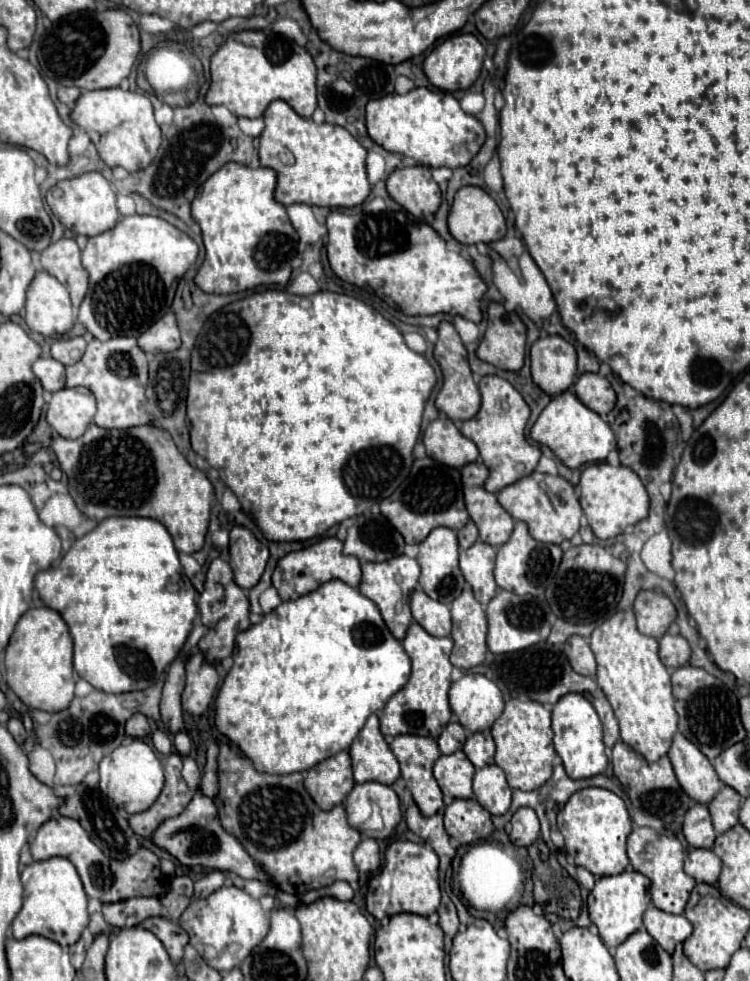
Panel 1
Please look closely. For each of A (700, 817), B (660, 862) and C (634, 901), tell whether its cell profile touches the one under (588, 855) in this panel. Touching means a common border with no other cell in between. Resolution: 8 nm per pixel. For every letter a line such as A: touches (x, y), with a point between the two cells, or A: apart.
A: apart
B: touches (626, 848)
C: touches (614, 874)

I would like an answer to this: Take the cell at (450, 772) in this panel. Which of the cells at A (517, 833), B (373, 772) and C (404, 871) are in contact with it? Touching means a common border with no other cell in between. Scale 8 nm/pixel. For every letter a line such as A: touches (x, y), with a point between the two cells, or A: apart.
A: apart
B: apart
C: apart

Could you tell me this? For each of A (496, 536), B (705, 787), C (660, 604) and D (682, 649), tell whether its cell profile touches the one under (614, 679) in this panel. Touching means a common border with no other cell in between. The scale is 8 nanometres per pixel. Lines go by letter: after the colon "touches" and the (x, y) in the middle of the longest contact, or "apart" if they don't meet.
A: apart
B: touches (671, 742)
C: touches (641, 631)
D: touches (660, 657)

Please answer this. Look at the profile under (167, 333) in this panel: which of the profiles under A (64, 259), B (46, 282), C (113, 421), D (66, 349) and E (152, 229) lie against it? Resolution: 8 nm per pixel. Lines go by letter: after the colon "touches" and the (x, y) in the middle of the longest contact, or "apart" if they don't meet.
A: apart
B: apart
C: touches (142, 349)
D: apart
E: touches (153, 323)

